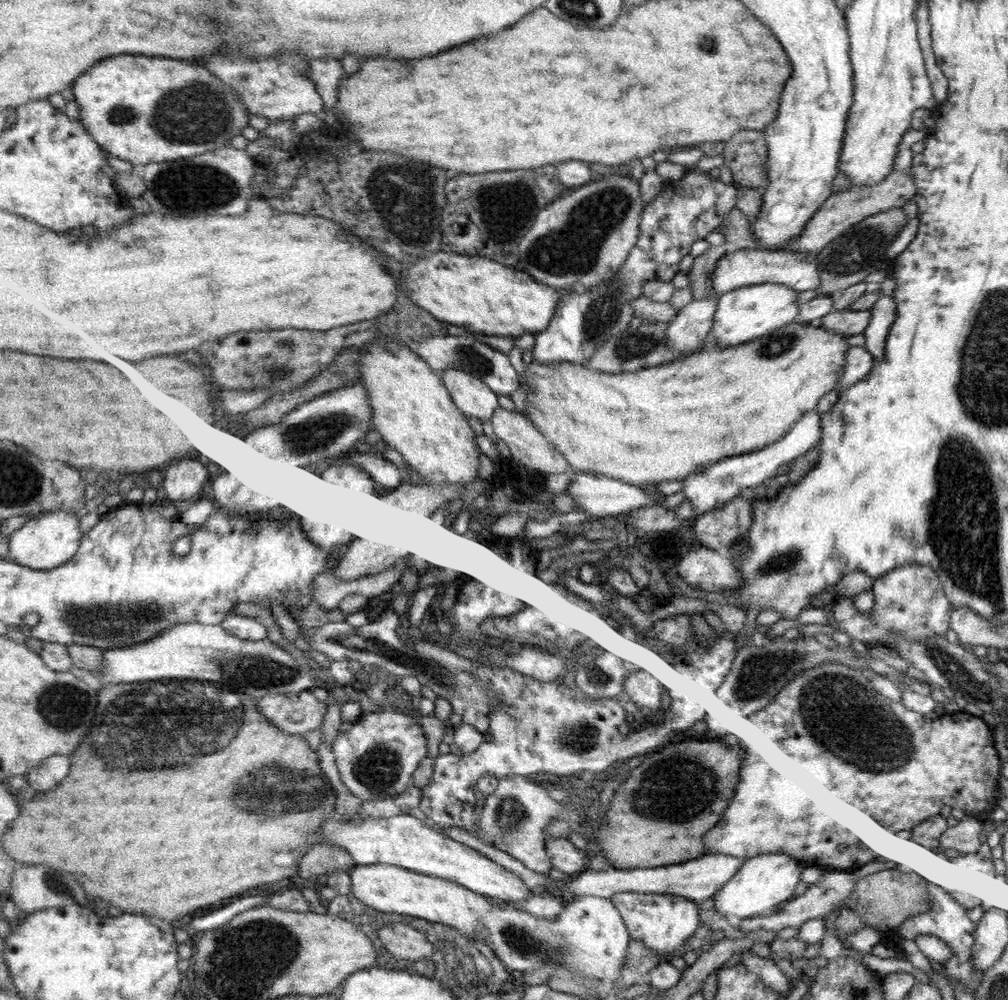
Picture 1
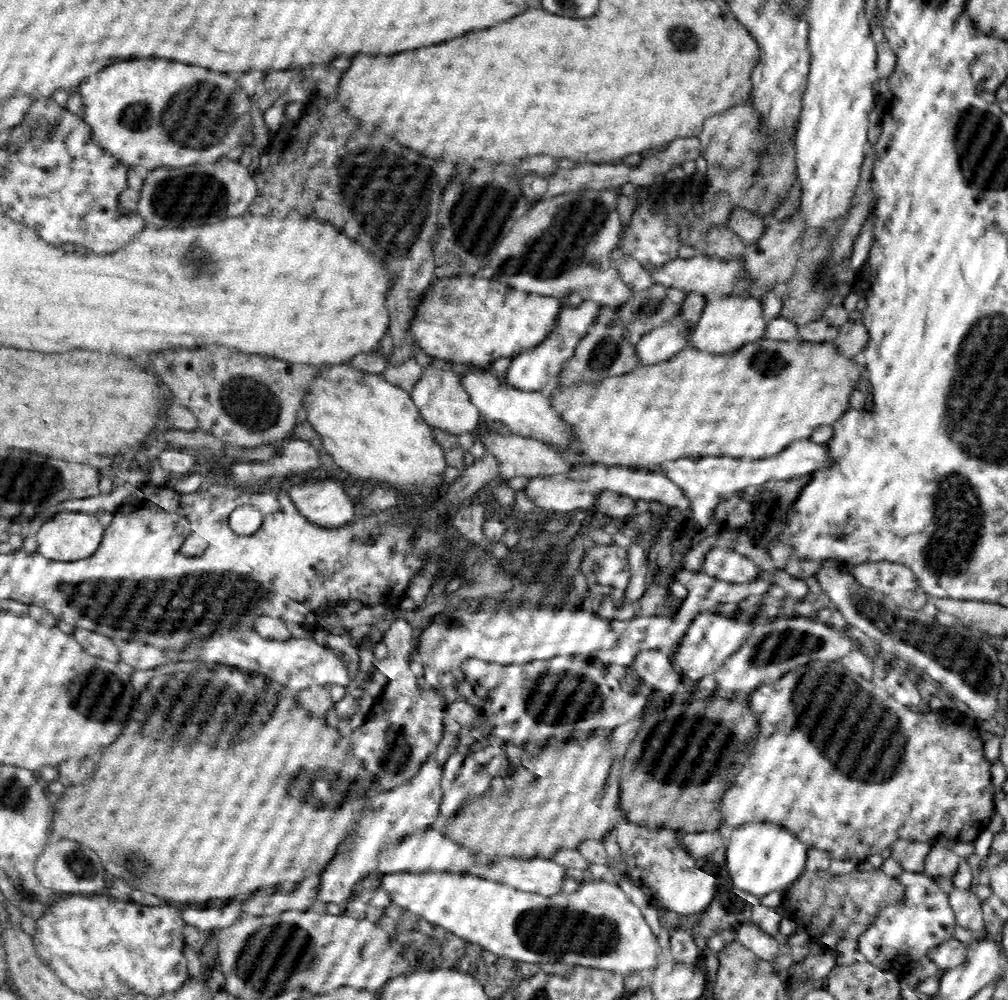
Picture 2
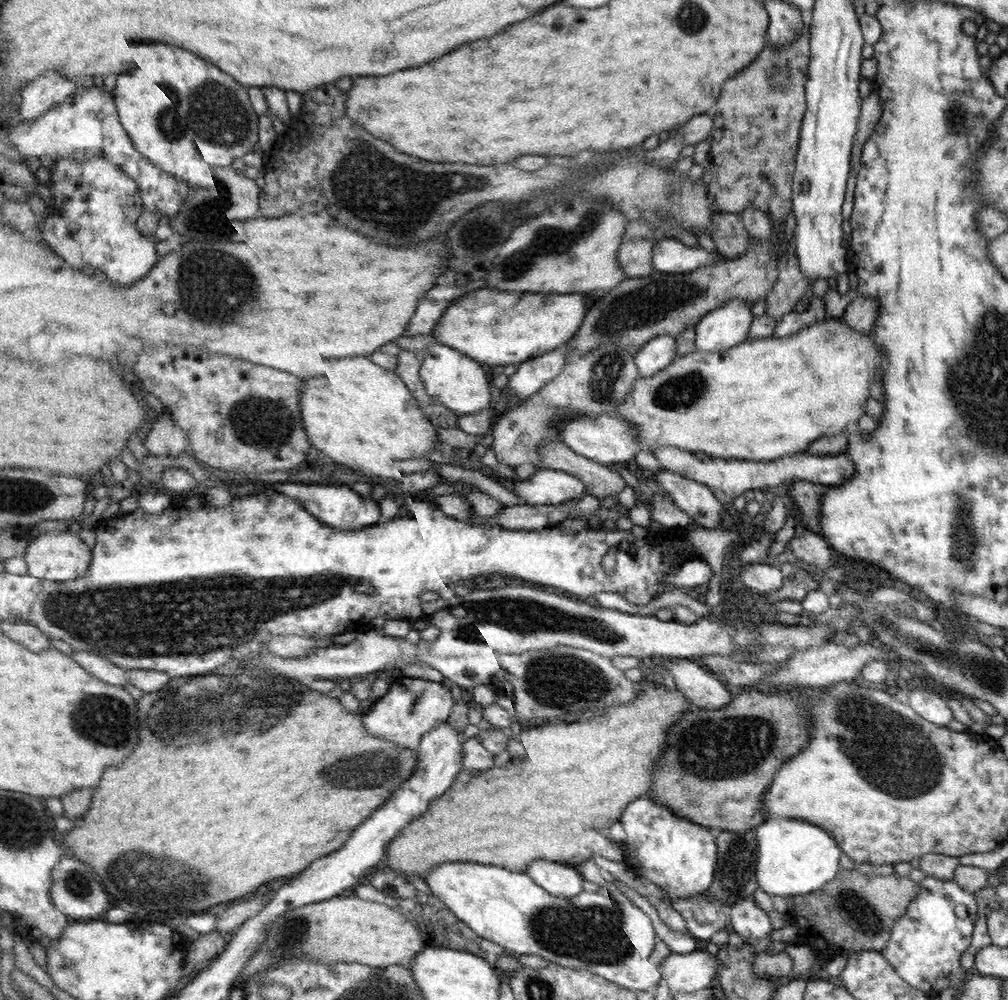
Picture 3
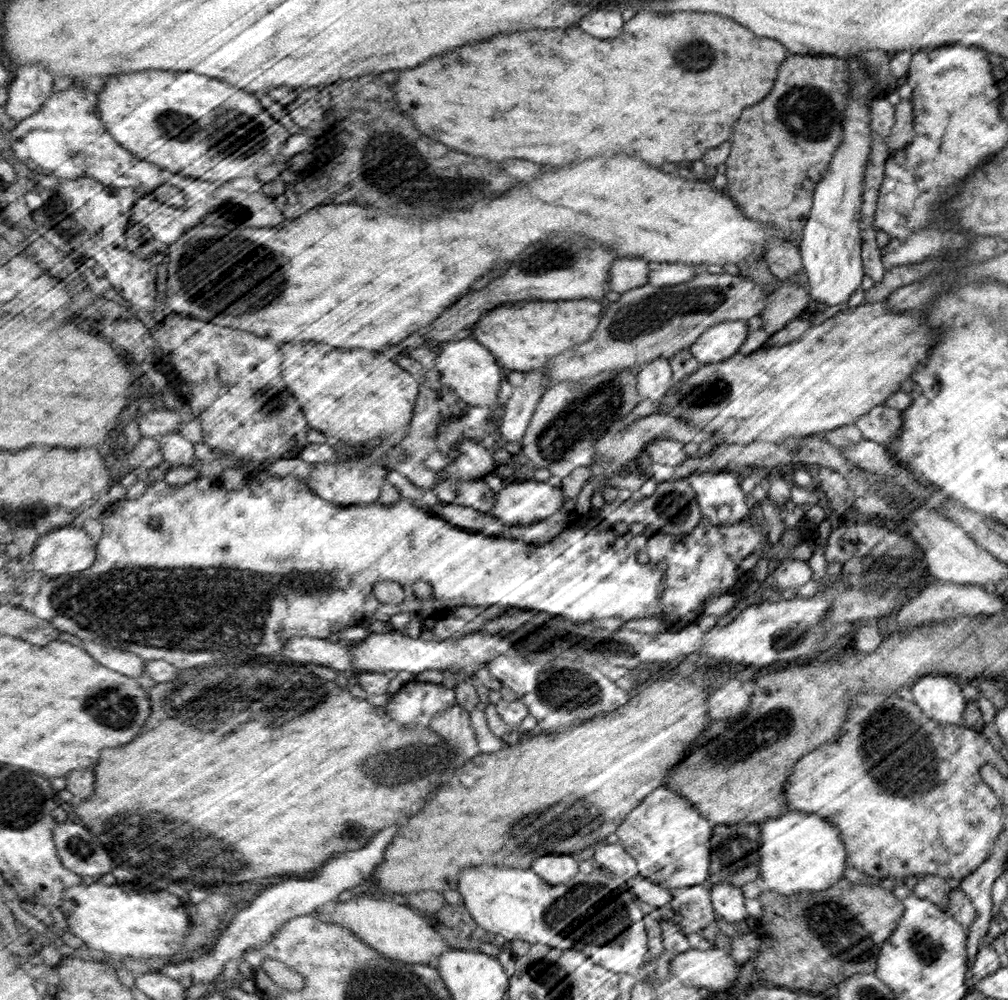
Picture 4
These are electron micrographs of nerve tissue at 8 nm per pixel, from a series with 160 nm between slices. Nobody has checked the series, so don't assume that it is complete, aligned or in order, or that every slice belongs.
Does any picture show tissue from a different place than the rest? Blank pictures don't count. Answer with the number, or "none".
none

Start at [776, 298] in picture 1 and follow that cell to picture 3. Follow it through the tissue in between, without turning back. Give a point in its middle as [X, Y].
[731, 325]

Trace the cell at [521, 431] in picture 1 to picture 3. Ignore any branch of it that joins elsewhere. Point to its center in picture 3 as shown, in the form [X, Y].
[601, 481]

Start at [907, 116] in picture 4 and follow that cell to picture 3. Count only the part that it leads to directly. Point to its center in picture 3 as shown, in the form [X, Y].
[870, 108]

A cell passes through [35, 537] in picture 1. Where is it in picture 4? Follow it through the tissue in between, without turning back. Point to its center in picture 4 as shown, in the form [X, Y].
[67, 551]

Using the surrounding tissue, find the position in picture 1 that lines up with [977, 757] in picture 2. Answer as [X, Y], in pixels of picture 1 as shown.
[997, 757]

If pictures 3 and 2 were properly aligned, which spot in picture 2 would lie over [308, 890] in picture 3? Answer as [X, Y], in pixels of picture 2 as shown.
[309, 903]

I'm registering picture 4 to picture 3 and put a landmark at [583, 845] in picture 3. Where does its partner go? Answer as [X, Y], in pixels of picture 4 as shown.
[571, 829]

